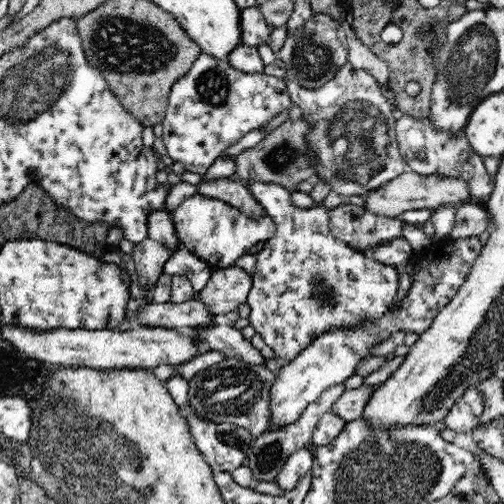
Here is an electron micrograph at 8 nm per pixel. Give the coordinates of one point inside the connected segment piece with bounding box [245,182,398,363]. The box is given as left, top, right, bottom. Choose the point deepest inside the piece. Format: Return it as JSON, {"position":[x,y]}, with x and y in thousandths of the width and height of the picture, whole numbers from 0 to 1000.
{"position":[607,562]}

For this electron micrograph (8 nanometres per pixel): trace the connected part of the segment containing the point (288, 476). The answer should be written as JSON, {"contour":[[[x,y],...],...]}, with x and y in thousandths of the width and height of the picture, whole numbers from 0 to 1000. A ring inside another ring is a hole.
{"contour":[[[603,887],[575,901],[542,952],[556,966],[558,980],[583,972],[603,942],[617,933],[621,917],[619,887]]]}

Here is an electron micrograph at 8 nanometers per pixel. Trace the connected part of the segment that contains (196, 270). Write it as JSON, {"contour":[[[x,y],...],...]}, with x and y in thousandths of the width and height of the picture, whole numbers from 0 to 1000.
{"contour":[[[353,484],[347,500],[339,504],[335,520],[329,520],[325,540],[329,544],[357,544],[373,550],[385,577],[399,577],[425,538],[409,520],[381,506],[361,484]]]}

